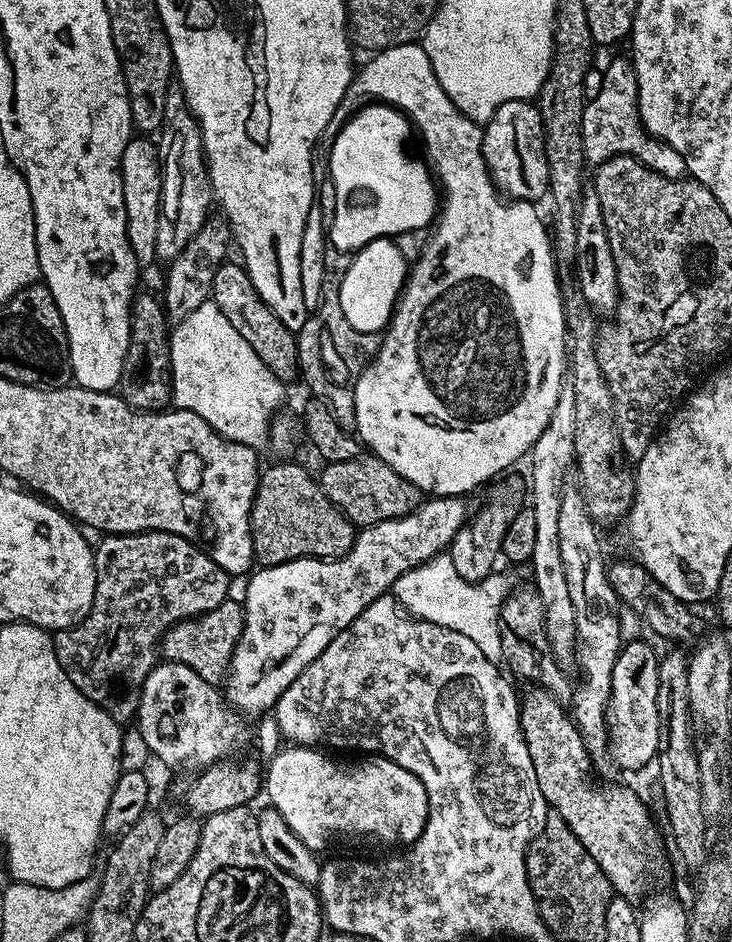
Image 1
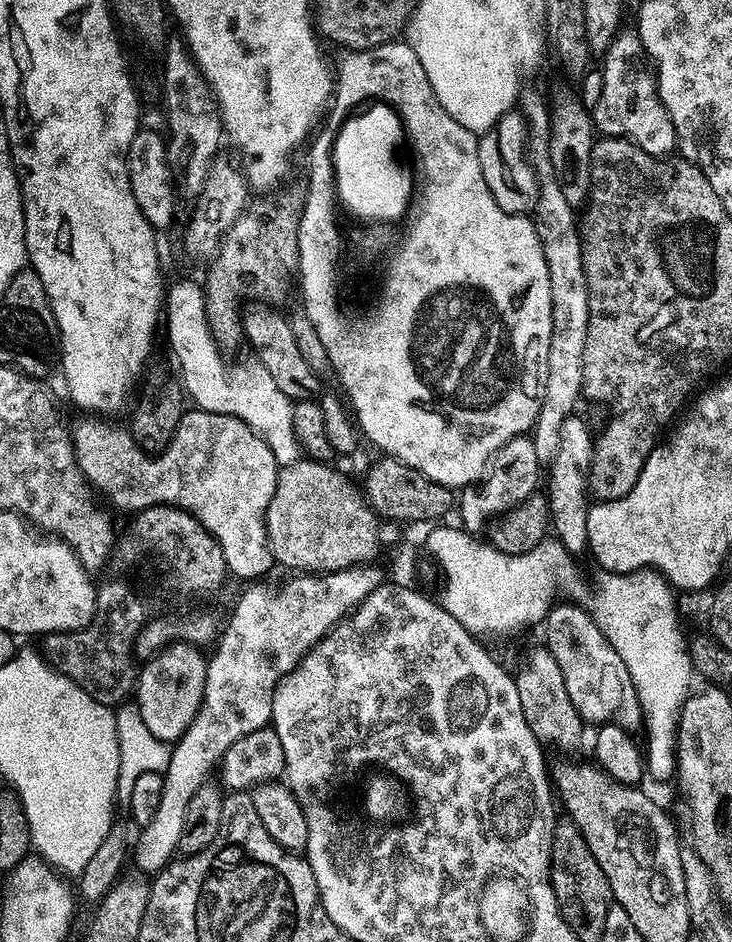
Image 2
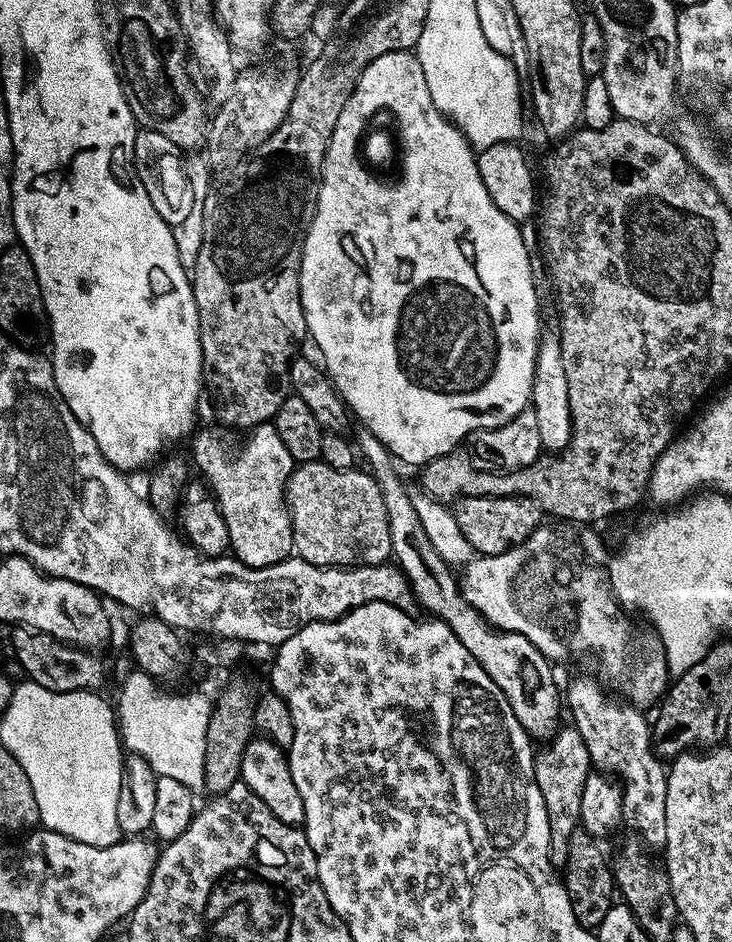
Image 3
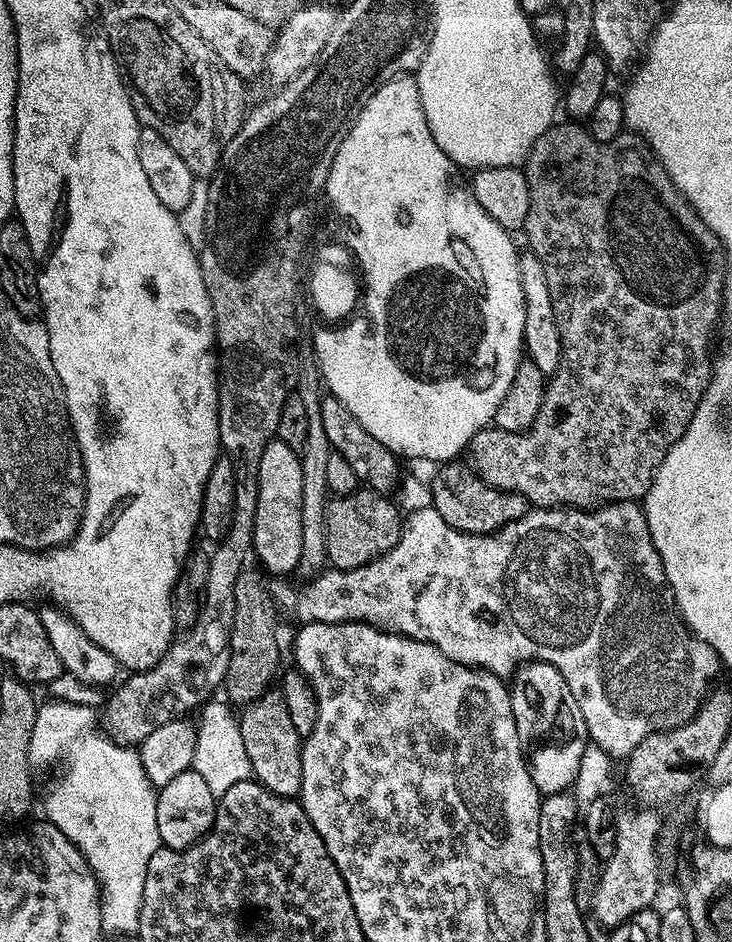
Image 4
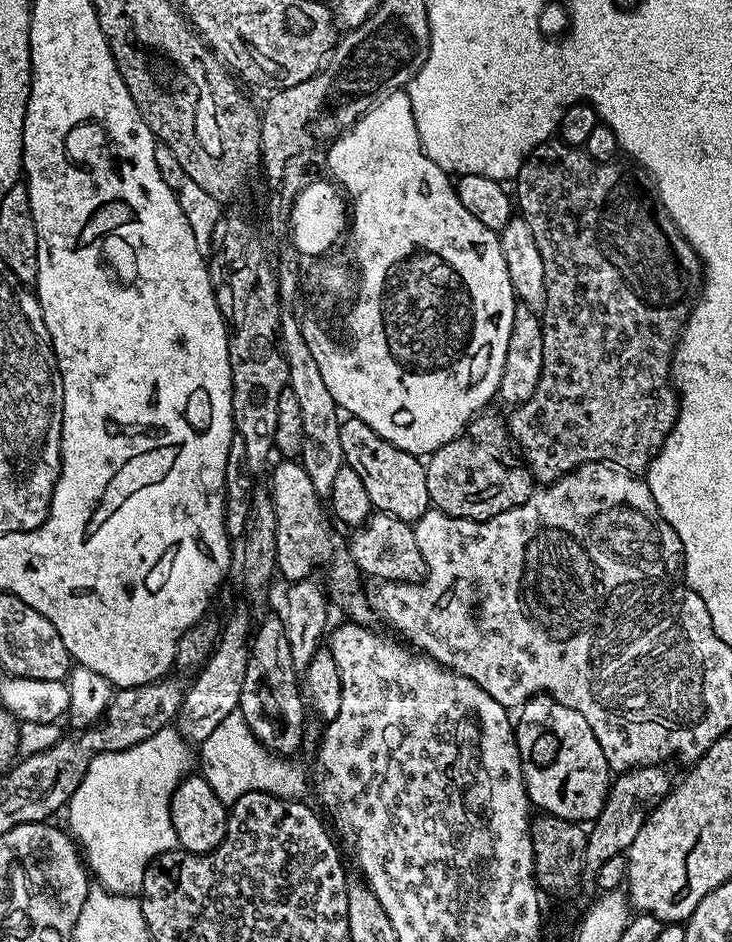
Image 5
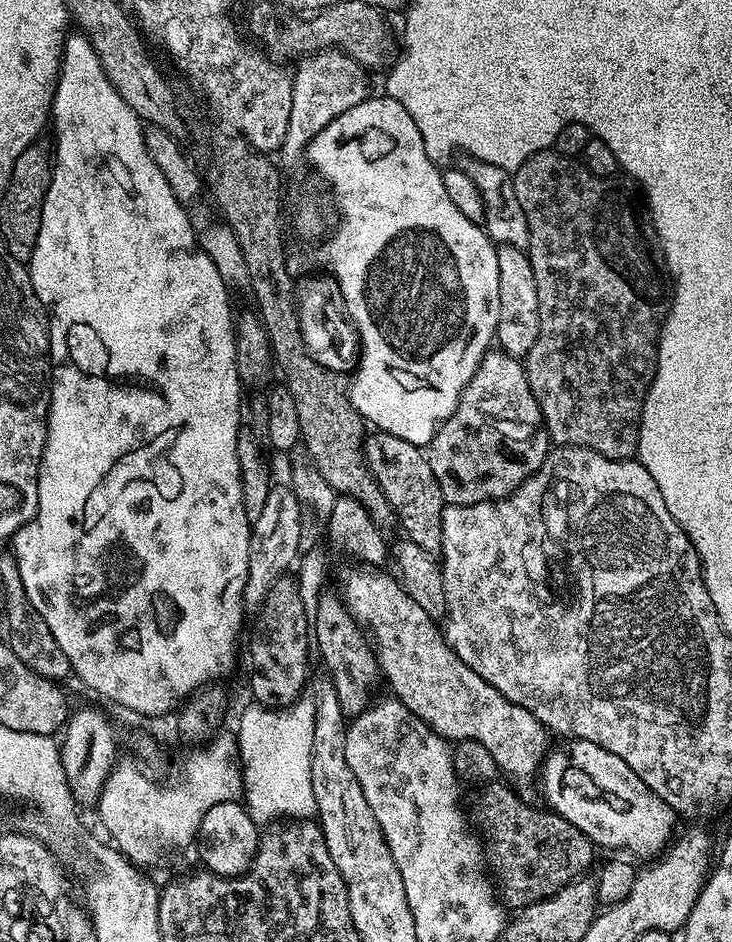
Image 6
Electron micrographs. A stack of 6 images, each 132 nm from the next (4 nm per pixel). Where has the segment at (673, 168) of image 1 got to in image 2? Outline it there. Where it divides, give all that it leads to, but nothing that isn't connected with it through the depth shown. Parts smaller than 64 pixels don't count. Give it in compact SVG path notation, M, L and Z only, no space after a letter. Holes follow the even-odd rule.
M621 30L616 33L616 41L602 58L604 89L598 106L590 109L592 123L597 133L604 136L618 136L632 141L646 154L667 157L677 151L674 122L660 101L656 87L656 74L650 67L650 60L645 55L640 36L634 30Z

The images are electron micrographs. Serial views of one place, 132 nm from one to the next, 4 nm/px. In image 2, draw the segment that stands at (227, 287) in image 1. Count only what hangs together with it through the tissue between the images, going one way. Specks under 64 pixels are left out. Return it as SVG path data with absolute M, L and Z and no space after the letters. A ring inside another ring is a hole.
M272 306L249 307L242 318L242 334L252 343L252 348L260 359L259 367L274 378L276 387L292 401L316 400L321 395L322 381L302 358L302 353L298 350L298 338L287 315L284 317L280 310Z

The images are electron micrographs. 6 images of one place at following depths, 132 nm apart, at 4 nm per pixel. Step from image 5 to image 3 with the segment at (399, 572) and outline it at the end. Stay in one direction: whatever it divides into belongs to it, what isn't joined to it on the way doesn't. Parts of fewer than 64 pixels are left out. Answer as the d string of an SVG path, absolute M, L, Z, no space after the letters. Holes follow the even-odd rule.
M321 459L296 464L288 479L286 499L292 523L292 547L299 559L323 568L364 568L367 564L385 563L392 556L390 518L386 518L386 502L382 502L382 490L378 490L371 472L359 467L334 470L334 466L326 466Z

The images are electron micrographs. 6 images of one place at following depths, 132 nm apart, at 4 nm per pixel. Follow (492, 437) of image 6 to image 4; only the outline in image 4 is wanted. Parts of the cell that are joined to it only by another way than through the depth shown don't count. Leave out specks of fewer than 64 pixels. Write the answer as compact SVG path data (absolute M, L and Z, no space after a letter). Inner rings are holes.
M448 462L436 472L436 477L431 477L430 487L432 489L432 507L438 510L438 514L442 514L442 518L450 526L454 526L454 530L459 532L469 532L475 536L486 536L490 532L496 532L500 528L504 528L510 522L518 522L530 510L528 501L524 500L518 494L513 492L503 492L497 488L491 488L486 481L480 479L471 467L460 465L460 462Z

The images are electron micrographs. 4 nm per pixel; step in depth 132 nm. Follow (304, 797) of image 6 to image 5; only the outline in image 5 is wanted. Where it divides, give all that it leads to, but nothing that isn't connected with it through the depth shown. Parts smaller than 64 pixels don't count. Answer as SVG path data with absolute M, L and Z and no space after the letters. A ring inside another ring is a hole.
M238 710L232 712L230 718L226 718L198 748L198 764L204 767L202 775L226 806L236 804L247 792L265 792L284 800L300 800L308 784L304 781L303 770L295 768L292 763L291 759L264 748L262 742L254 738L250 726L246 726L246 718L242 718Z

